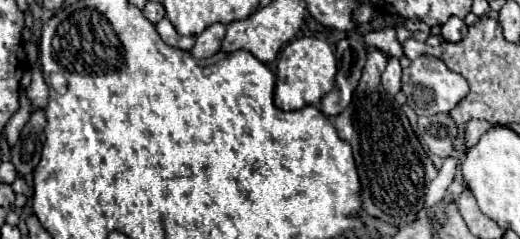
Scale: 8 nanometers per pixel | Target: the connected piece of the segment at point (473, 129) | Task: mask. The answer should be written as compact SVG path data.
M470 121L466 125L466 147L472 147L480 139L480 135L486 133L490 127L492 125L486 123L486 121Z

